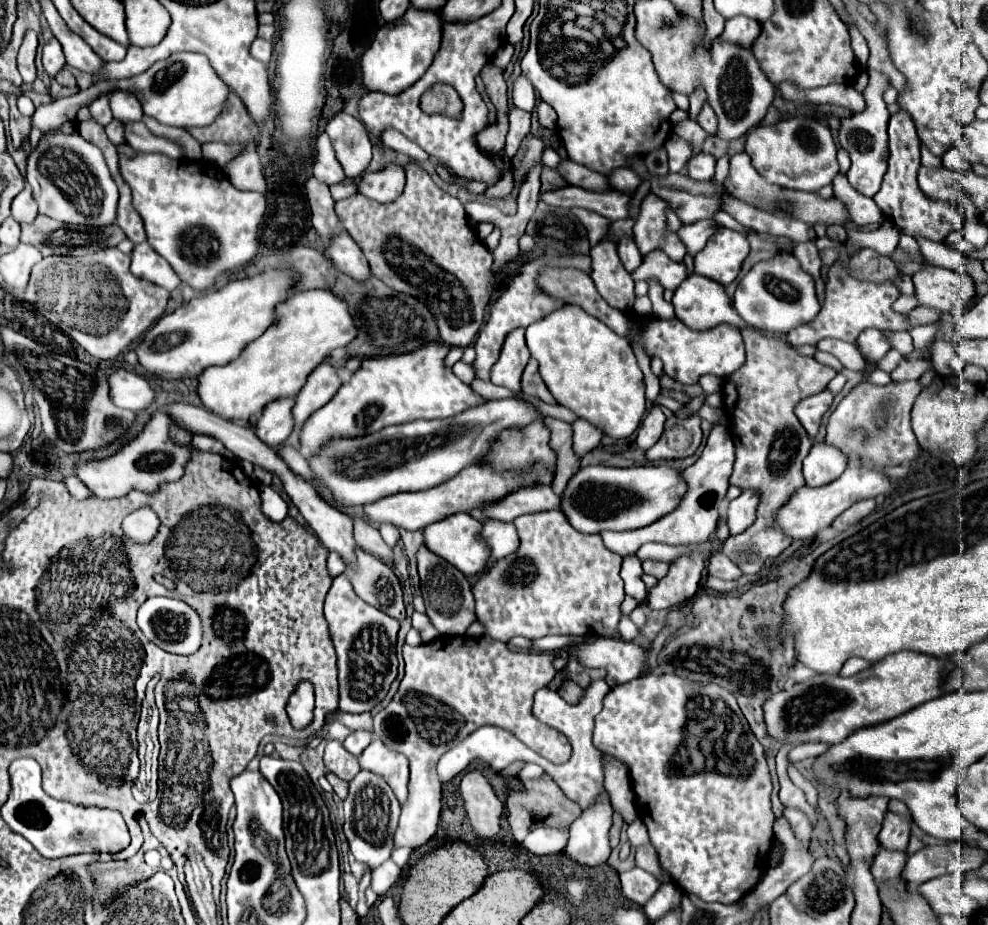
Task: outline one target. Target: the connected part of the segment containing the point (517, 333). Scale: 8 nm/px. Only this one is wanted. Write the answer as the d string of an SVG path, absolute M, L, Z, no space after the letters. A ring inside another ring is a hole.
M515 329L507 335L499 359L491 367L491 383L503 385L511 391L521 391L519 375L529 361L529 349L525 345L525 329Z

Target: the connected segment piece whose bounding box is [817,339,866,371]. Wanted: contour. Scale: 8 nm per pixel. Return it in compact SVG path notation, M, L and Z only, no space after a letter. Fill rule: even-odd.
M823 339L817 343L819 351L829 351L833 353L845 369L853 369L853 371L863 371L866 367L866 361L863 355L857 351L855 345L841 341L841 339Z

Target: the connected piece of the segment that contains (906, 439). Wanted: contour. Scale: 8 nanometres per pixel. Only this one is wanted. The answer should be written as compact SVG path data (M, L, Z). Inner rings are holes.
M861 381L855 385L843 401L837 405L837 409L831 413L827 421L827 437L825 441L843 449L851 463L857 463L859 457L869 457L879 465L899 465L903 461L913 461L919 455L919 443L911 429L909 413L911 407L921 391L919 381L903 381L903 383L889 383L889 385L873 385L871 381ZM879 399L895 399L895 411L891 413L891 423L887 423L887 431L879 431L871 419L871 411L875 411L875 403Z

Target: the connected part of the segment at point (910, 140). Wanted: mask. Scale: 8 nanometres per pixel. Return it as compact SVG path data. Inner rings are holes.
M899 111L891 117L889 123L889 169L883 177L881 189L873 197L883 215L895 223L895 227L911 237L923 237L929 241L943 241L951 231L961 231L963 229L963 213L943 201L931 201L923 195L923 191L917 185L917 169L921 161L921 143L915 131L913 119L905 113Z

